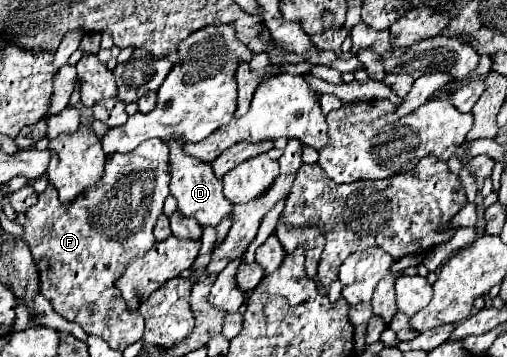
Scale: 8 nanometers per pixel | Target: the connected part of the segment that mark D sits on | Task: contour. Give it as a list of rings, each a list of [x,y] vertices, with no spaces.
[[[171,138],[171,140],[167,140],[167,146],[171,150],[171,156],[169,156],[171,196],[177,200],[181,212],[189,218],[195,218],[201,226],[217,226],[221,222],[221,218],[225,218],[233,210],[233,204],[229,204],[227,198],[223,196],[223,182],[221,182],[221,178],[215,176],[213,164],[185,154],[185,150],[183,150],[185,140]]]

